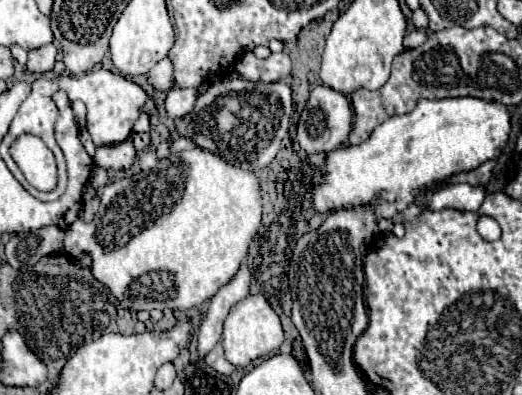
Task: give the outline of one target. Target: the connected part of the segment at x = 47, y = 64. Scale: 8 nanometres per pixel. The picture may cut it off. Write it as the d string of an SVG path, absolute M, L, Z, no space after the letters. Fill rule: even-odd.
M53 44L41 46L39 50L31 50L29 52L29 60L27 60L27 72L41 76L53 70L55 64L55 56L57 56L57 48Z

